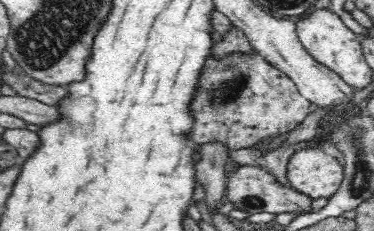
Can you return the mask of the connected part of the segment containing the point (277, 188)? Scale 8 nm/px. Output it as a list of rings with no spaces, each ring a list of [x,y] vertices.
[[[234,166],[228,172],[228,184],[226,184],[226,198],[224,202],[232,202],[234,208],[244,210],[248,214],[258,214],[258,212],[272,212],[272,214],[280,214],[280,212],[296,212],[300,214],[302,210],[310,210],[312,206],[310,196],[284,186],[276,180],[274,174],[262,170],[260,166]]]

